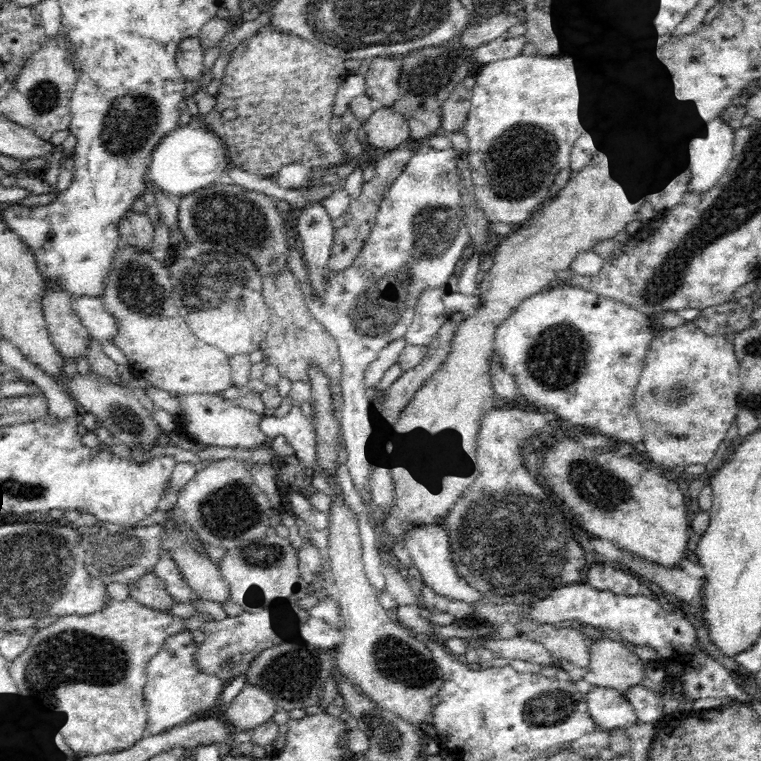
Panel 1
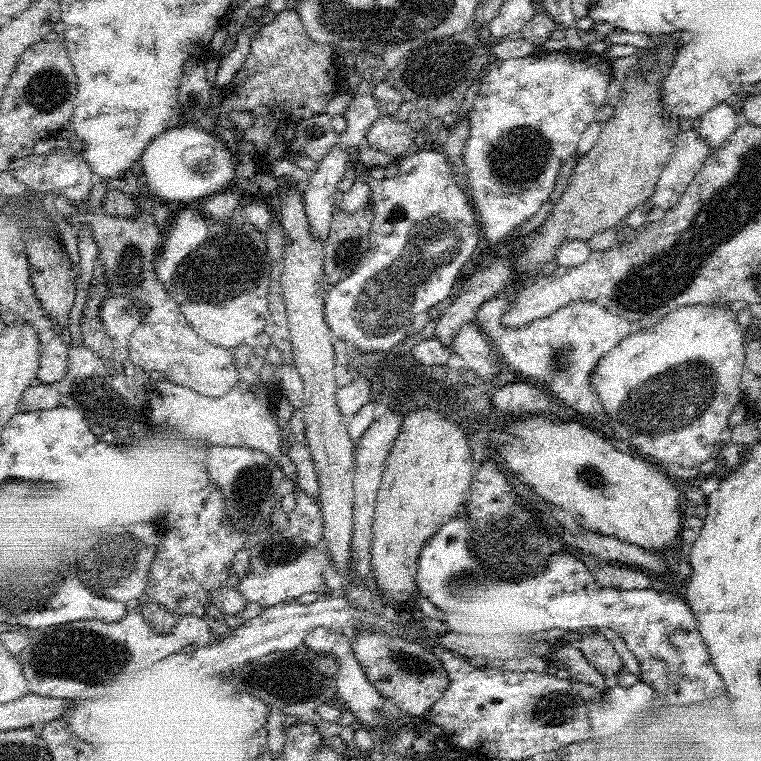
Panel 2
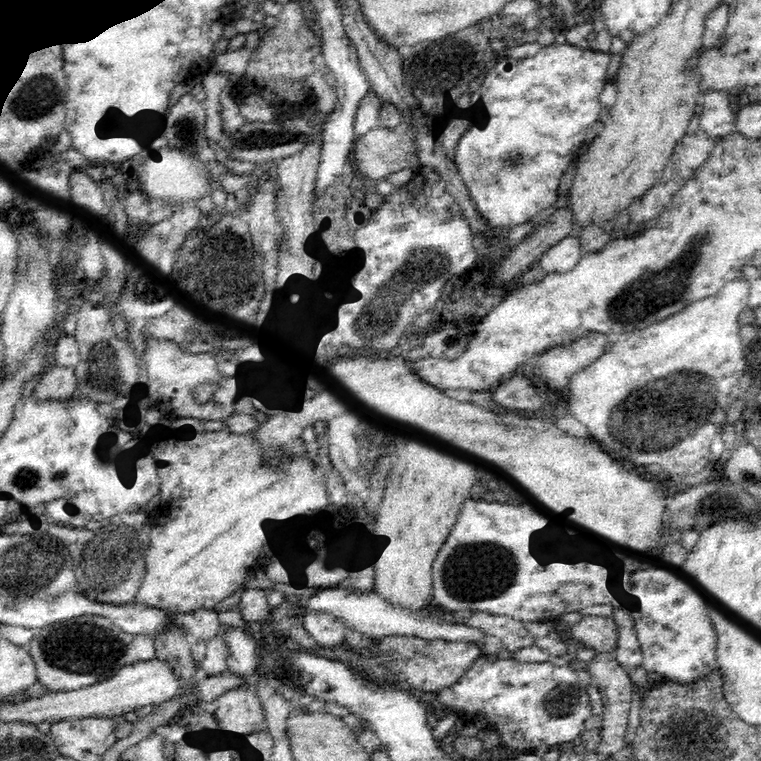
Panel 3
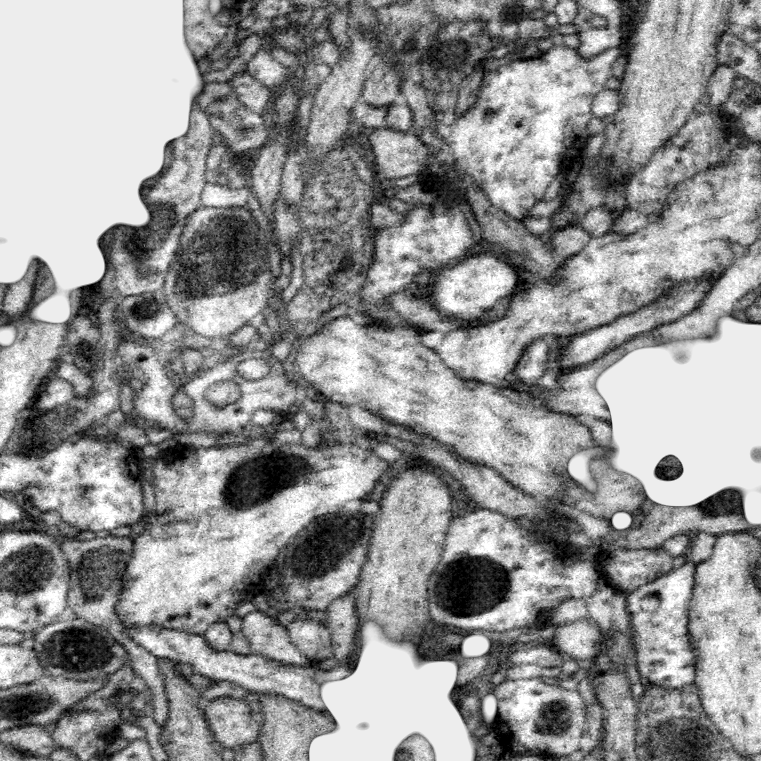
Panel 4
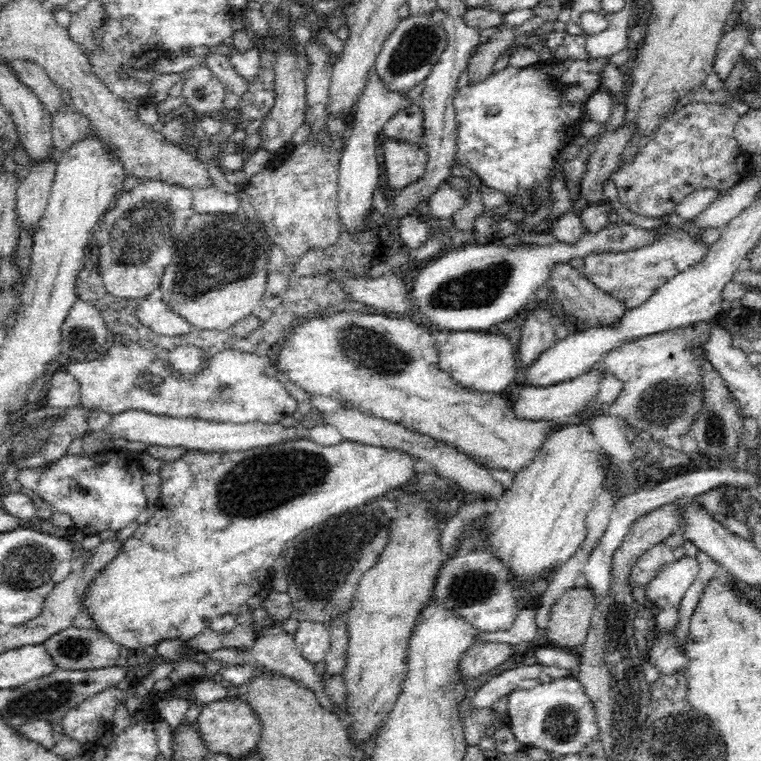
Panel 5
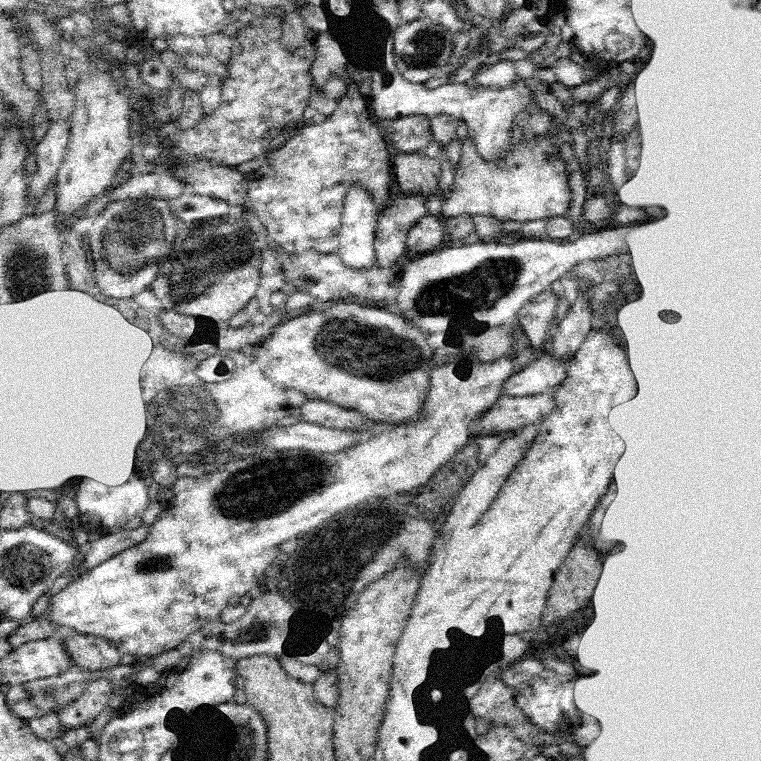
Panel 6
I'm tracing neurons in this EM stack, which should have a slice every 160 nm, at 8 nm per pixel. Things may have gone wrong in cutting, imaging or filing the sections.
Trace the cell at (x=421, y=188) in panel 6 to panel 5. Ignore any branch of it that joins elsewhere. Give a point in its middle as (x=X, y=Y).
(x=405, y=163)

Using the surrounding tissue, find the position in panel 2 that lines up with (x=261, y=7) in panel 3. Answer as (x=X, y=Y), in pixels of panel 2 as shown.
(x=265, y=1)

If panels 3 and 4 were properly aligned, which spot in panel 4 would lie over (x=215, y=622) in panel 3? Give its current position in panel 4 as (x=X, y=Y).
(x=209, y=632)

